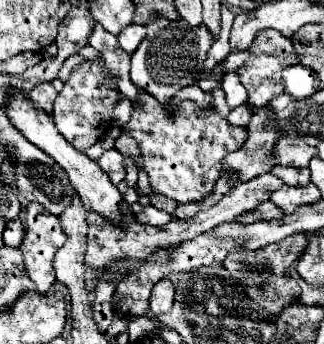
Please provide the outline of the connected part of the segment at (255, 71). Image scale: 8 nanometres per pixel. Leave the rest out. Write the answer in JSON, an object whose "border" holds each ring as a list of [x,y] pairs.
{"border":[[[264,29],[260,31],[260,35],[256,35],[252,47],[248,47],[250,57],[246,59],[246,63],[242,67],[236,69],[236,75],[240,77],[240,83],[246,87],[248,91],[248,101],[254,107],[264,107],[268,105],[276,95],[284,93],[284,83],[282,83],[282,71],[290,65],[298,65],[300,59],[294,51],[294,45],[290,39],[286,39],[284,35],[280,35],[274,29]]]}

